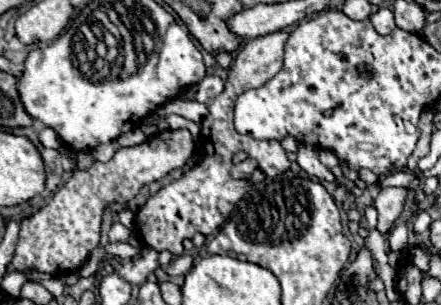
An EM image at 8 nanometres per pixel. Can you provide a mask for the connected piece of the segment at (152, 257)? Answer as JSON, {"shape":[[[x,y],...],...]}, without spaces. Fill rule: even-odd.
{"shape":[[[144,248],[144,254],[136,256],[132,262],[128,262],[126,266],[120,268],[120,274],[130,282],[130,284],[142,284],[146,282],[146,278],[156,272],[156,268],[160,268],[158,264],[158,256],[160,252],[154,248]]]}

